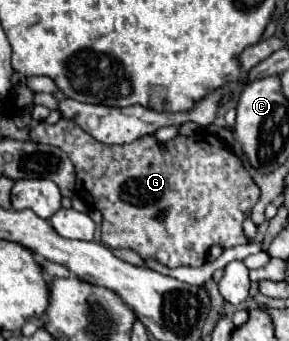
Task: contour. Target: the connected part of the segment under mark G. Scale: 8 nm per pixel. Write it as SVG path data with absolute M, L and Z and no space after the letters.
M61 118L57 124L39 122L31 130L31 140L57 146L69 156L77 172L75 194L101 210L101 240L111 248L131 248L141 258L153 256L161 264L177 268L201 266L213 244L231 248L249 242L243 232L243 220L259 200L259 186L253 182L243 162L231 152L229 144L213 132L203 130L193 136L175 136L165 144L165 150L153 136L143 136L131 144L107 146L83 132L83 128L73 120Z

